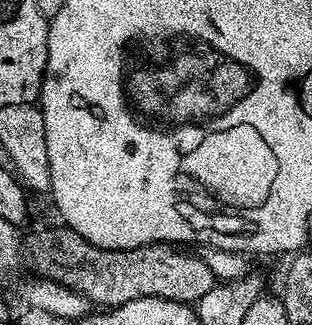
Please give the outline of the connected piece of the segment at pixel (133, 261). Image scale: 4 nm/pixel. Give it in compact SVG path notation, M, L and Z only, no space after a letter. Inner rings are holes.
M67 227L44 229L37 237L27 238L26 249L32 252L32 265L39 276L48 281L56 281L62 287L78 291L96 307L115 307L122 303L134 303L134 299L157 297L167 301L197 303L218 284L214 271L205 263L203 256L183 253L183 248L172 243L143 245L133 249L103 249L78 235L78 231Z

